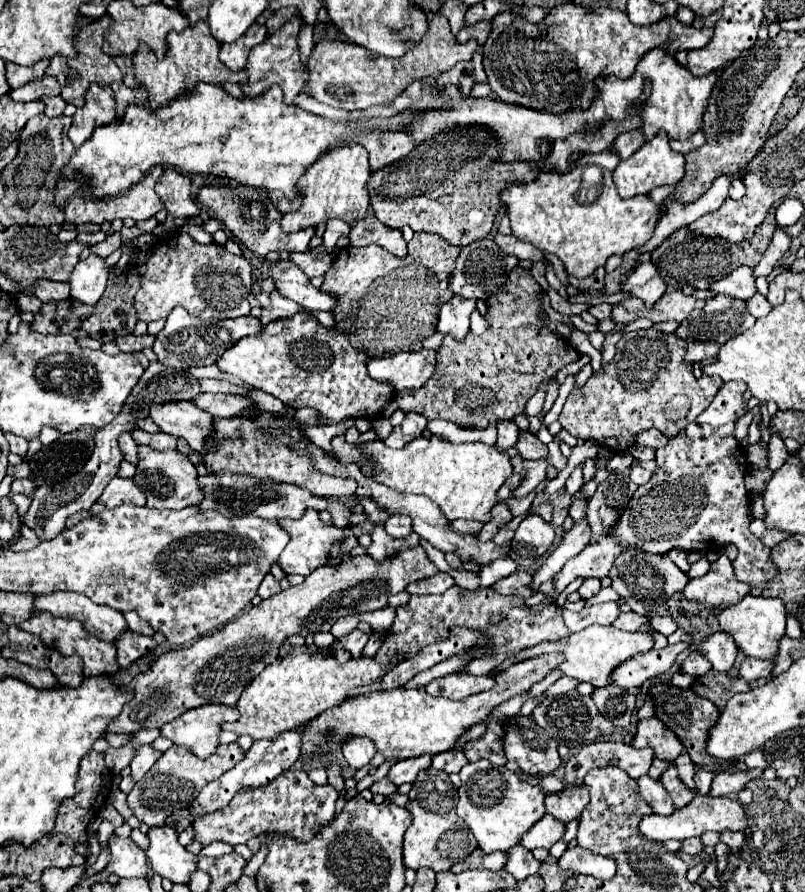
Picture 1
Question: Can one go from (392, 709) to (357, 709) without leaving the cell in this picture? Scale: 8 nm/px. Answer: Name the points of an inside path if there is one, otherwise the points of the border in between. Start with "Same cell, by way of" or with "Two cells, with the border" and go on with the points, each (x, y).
Same cell, by way of (375, 715)

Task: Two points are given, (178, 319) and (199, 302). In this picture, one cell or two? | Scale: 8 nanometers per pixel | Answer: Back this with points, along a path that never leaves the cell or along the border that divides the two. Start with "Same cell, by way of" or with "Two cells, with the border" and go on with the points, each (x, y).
Two cells, with the border (166, 319), (172, 312), (172, 309), (179, 306), (184, 307), (190, 315), (203, 319), (205, 322), (237, 319), (250, 314)

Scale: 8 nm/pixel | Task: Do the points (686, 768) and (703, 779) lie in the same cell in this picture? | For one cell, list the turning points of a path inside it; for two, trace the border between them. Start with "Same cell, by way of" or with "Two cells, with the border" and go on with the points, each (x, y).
Two cells, with the border (696, 766), (694, 781), (696, 782), (699, 794)

